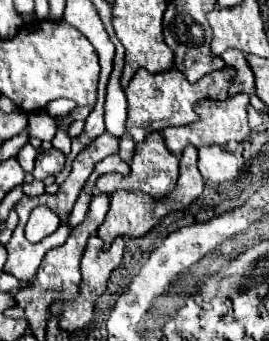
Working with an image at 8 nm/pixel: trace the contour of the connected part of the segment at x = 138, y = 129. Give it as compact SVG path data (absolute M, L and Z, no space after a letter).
M144 69L136 71L132 81L128 83L126 97L128 97L128 119L126 119L126 131L118 137L120 141L120 157L130 163L134 155L134 147L152 131L162 131L170 125L188 125L196 121L194 105L198 105L202 99L226 99L228 97L228 85L234 75L234 69L220 69L220 71L210 71L196 83L188 83L178 69L168 69L162 73L148 73Z

